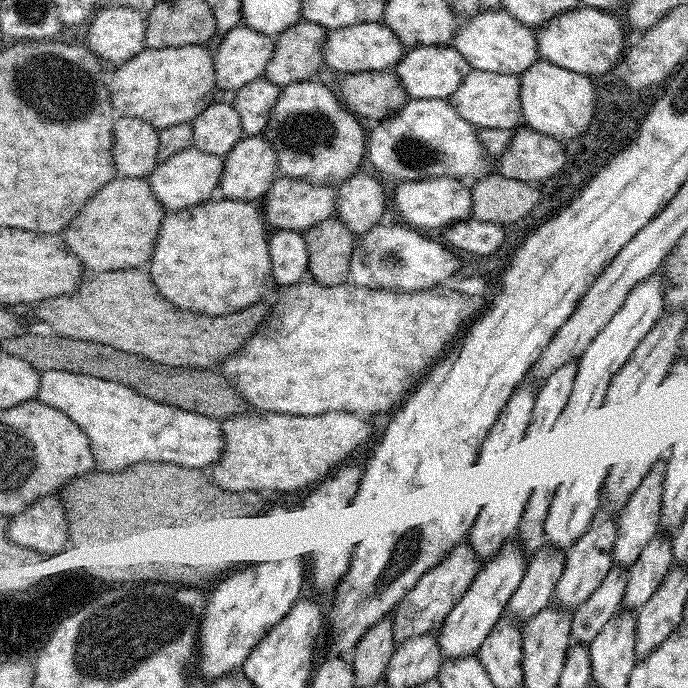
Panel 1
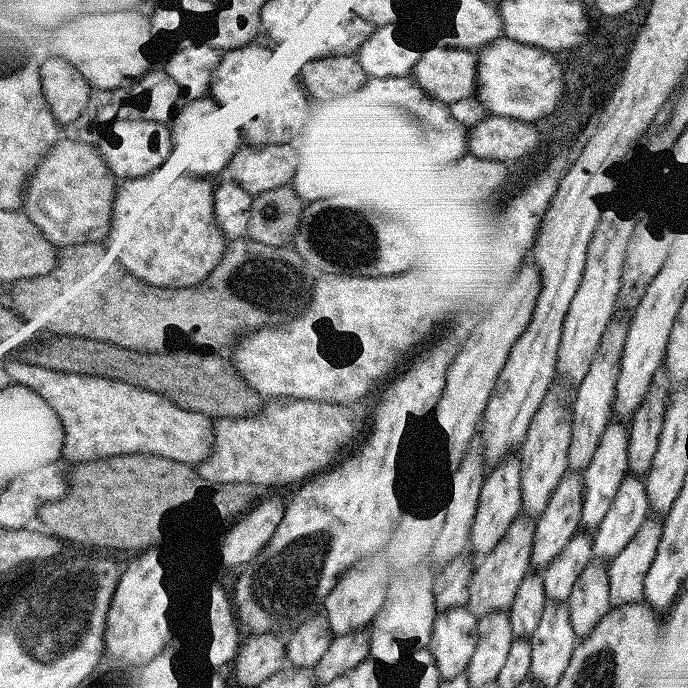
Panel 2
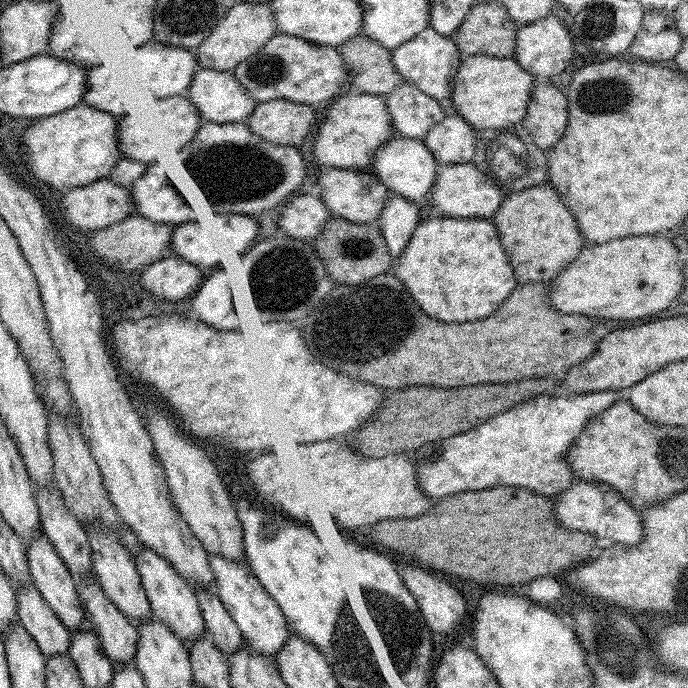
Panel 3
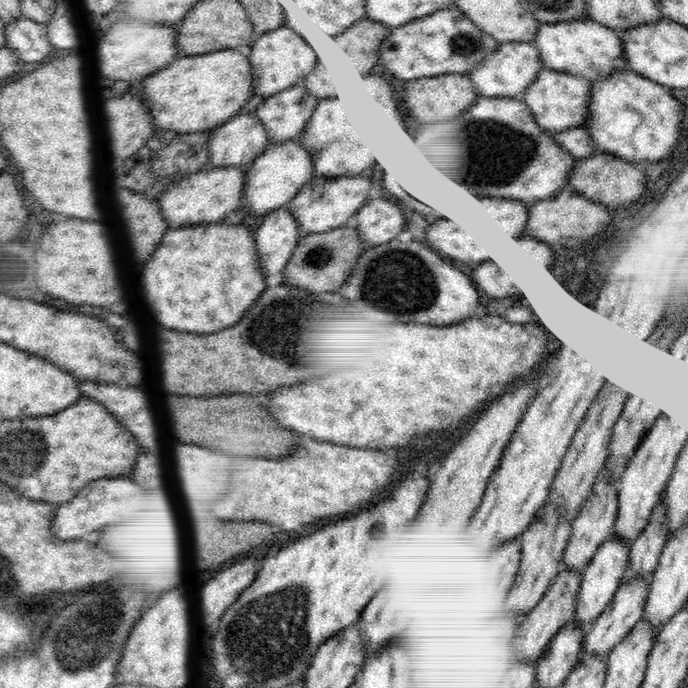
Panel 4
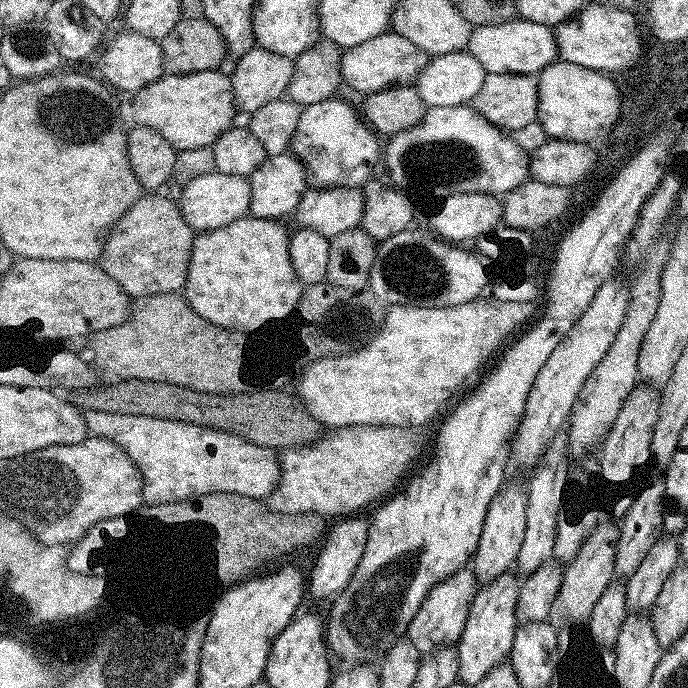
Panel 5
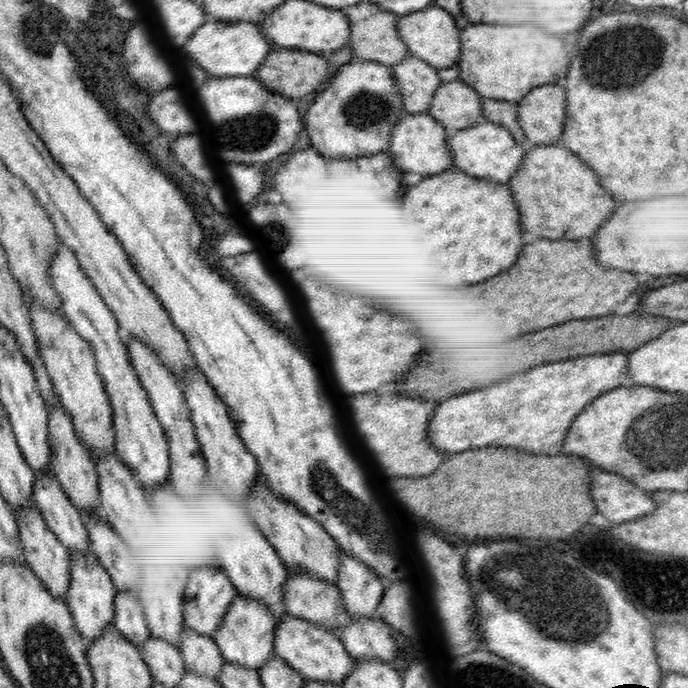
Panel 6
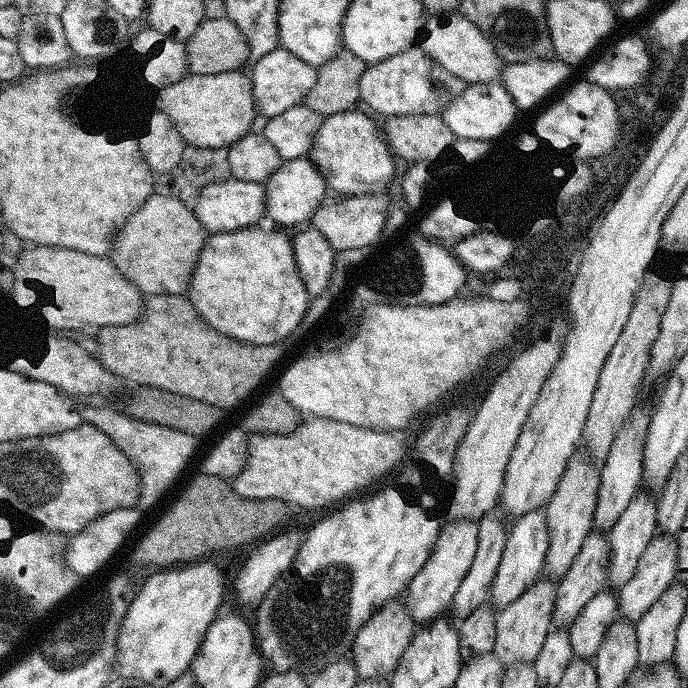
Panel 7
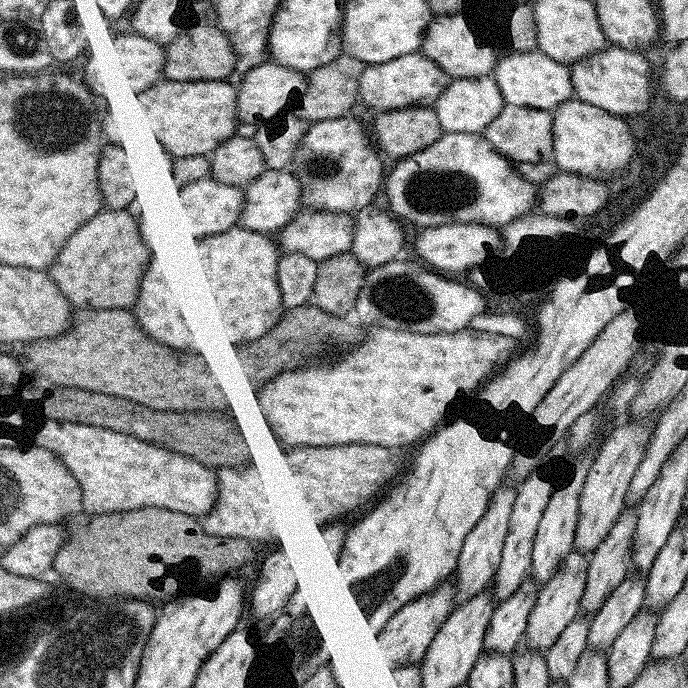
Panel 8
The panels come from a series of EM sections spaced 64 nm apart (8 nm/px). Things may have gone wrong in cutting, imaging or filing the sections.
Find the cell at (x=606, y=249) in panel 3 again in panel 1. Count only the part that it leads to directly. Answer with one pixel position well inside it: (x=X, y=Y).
(x=9, y=267)

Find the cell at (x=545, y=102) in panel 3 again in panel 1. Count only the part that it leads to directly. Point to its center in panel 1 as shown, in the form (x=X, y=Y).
(x=135, y=144)

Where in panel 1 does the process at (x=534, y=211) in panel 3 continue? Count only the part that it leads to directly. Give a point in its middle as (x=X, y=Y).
(x=116, y=232)

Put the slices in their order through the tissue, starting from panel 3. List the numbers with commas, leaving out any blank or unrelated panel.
3, 4, 7, 2, 5, 8, 6, 1

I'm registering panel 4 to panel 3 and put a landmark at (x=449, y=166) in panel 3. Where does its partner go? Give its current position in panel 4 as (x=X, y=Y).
(x=239, y=170)

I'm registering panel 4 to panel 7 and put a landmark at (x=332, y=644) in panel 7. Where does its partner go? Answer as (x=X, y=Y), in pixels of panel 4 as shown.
(x=293, y=656)

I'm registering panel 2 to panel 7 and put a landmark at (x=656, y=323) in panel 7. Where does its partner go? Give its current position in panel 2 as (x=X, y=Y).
(x=609, y=277)

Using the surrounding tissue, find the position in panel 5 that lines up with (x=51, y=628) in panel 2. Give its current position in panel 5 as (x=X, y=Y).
(x=135, y=670)

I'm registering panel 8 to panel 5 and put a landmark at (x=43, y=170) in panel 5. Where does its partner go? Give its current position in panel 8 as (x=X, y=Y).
(x=15, y=174)

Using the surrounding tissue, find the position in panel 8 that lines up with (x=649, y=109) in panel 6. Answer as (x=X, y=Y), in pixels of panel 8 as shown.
(x=13, y=171)

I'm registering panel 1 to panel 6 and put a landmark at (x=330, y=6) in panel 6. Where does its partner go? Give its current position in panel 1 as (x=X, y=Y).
(x=346, y=28)

